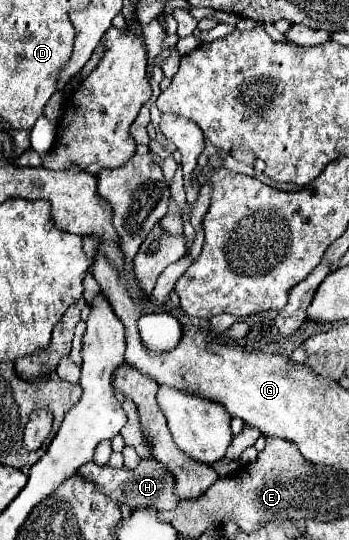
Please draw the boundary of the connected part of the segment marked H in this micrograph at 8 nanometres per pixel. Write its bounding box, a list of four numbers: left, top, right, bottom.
[78,459,180,511]

